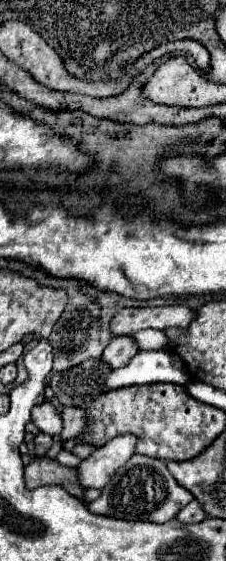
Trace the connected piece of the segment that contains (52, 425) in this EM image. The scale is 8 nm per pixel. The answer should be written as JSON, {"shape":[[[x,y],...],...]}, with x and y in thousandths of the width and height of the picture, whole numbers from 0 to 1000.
{"shape":[[[195,715],[186,722],[159,722],[159,729],[142,729],[142,754],[212,775],[265,775],[274,768],[274,747],[221,715]]]}

